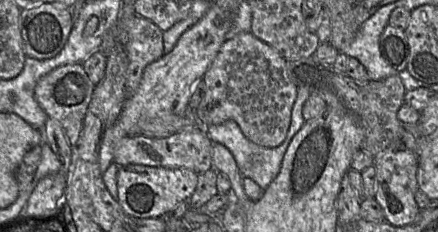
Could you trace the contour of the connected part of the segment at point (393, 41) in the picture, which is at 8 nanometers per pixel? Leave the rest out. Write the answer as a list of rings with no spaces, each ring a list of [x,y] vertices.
[[[388,24],[381,34],[380,48],[386,60],[398,72],[406,70],[409,45],[403,29]]]

